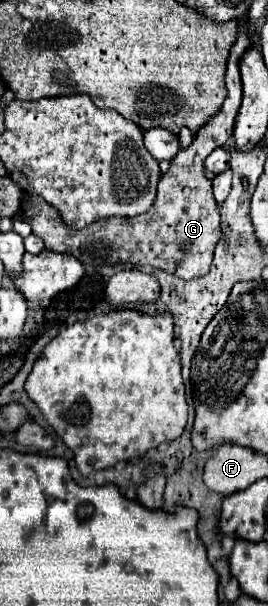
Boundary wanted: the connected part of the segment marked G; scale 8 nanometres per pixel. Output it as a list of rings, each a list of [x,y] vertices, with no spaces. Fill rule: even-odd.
[[[242,28],[230,50],[228,70],[226,70],[228,96],[222,108],[198,130],[192,144],[180,150],[178,156],[170,162],[170,170],[160,178],[156,200],[148,212],[132,218],[110,216],[86,228],[70,230],[68,226],[64,226],[60,212],[54,206],[48,206],[48,202],[44,202],[40,196],[30,196],[30,194],[24,196],[22,212],[30,218],[28,224],[32,226],[32,232],[44,240],[48,250],[70,254],[84,264],[102,264],[108,252],[112,252],[114,256],[118,256],[122,264],[160,268],[184,280],[200,278],[210,270],[214,246],[220,240],[220,214],[212,194],[212,182],[206,178],[204,160],[214,148],[224,146],[232,138],[234,120],[242,100],[238,58],[246,52],[248,46],[250,46],[250,38]]]

